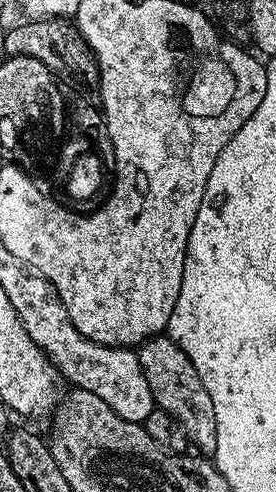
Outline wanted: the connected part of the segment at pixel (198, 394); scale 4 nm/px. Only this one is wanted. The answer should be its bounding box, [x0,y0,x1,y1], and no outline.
[137,336,216,447]

